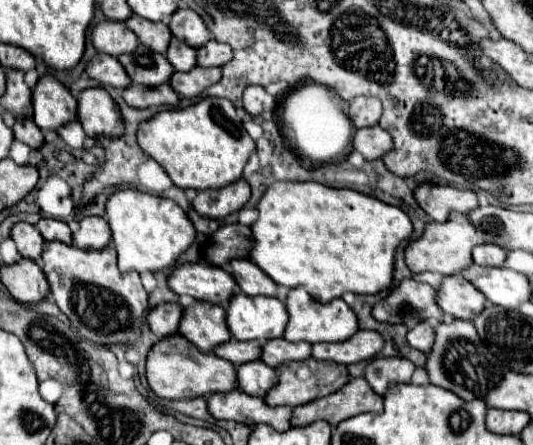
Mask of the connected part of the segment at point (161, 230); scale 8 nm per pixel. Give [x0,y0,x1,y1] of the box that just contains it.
[106,189,196,273]

